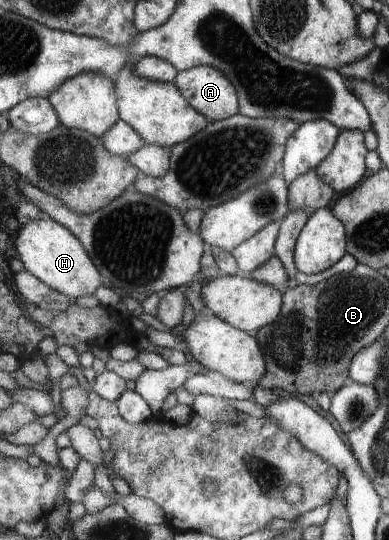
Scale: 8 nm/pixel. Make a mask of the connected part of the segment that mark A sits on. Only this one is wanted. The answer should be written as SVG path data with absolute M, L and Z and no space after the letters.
M209 65L192 66L176 73L173 83L208 121L239 113L239 95L221 70Z

